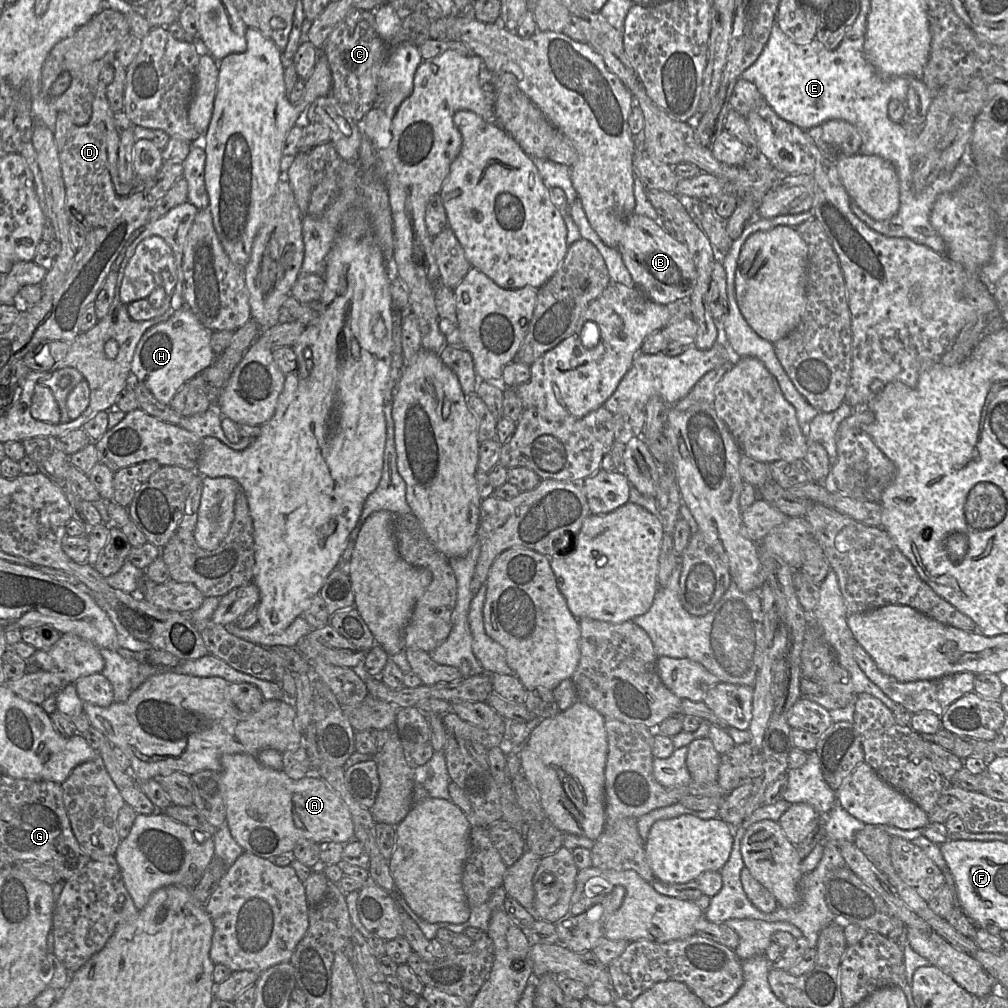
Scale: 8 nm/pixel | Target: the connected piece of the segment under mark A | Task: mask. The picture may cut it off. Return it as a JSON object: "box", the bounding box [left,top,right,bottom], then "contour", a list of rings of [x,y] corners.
{"box":[221,756,354,857],"contour":[[[221,756],[221,778],[225,787],[226,823],[232,837],[243,848],[259,857],[274,857],[291,852],[300,840],[338,842],[354,839],[350,811],[340,795],[315,773],[292,779],[283,770],[262,765],[256,756]]]}

